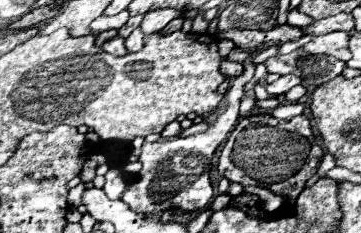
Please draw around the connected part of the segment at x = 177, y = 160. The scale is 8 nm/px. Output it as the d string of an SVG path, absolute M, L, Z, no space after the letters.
M259 50L251 52L245 58L243 74L231 80L231 88L223 98L225 110L217 116L217 120L213 122L213 126L207 132L187 136L187 138L181 138L181 136L159 138L157 142L145 142L143 144L141 156L139 156L139 160L143 164L143 168L139 172L139 182L131 184L121 196L121 200L127 202L131 206L131 210L135 210L139 214L159 216L163 210L169 210L169 208L181 208L181 210L187 210L187 212L197 210L199 212L199 210L203 210L211 204L211 200L213 200L213 188L211 188L211 182L209 182L211 158L213 158L213 152L217 150L217 146L227 140L229 132L239 122L239 102L243 98L245 84L255 74L253 60L255 60L257 54L259 54Z

